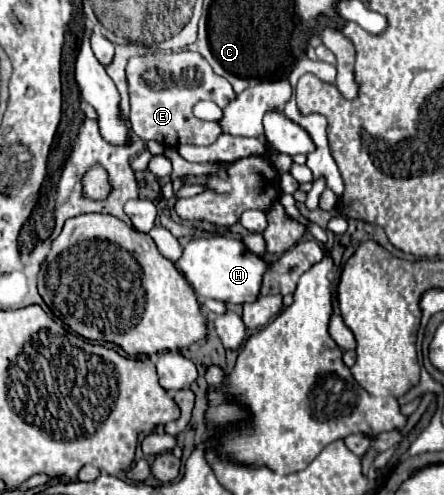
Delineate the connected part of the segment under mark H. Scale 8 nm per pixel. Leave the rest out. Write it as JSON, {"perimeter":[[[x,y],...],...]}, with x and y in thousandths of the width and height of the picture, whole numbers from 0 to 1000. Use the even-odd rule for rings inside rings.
{"perimeter":[[[462,479],[462,483],[430,483],[399,527],[408,552],[426,568],[426,576],[457,600],[475,600],[489,608],[516,612],[552,612],[574,608],[583,600],[583,580],[592,552],[606,535],[588,523],[588,515],[552,511],[543,483],[529,479]]]}

